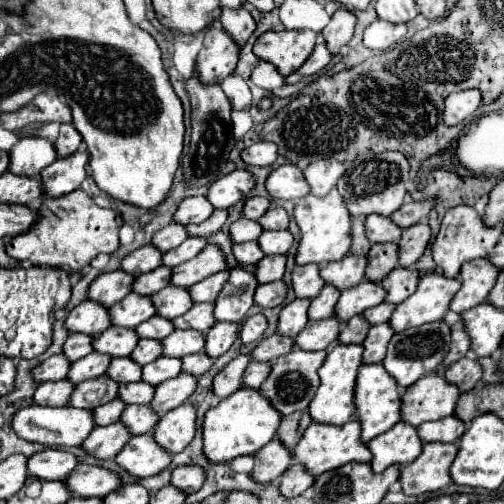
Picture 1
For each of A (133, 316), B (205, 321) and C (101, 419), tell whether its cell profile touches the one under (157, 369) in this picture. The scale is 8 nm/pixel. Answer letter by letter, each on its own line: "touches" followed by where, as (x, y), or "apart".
A: apart
B: apart
C: apart

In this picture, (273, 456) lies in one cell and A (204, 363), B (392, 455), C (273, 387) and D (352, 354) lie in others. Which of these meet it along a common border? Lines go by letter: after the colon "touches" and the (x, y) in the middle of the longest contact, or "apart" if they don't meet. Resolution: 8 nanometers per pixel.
A: apart
B: apart
C: apart
D: apart

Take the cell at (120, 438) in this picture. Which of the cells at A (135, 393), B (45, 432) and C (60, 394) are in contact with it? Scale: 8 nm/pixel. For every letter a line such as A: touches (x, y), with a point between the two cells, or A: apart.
A: apart
B: touches (87, 436)
C: apart

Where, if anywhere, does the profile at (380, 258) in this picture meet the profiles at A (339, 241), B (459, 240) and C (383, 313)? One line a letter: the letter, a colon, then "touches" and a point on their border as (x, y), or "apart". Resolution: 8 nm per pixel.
A: apart
B: apart
C: apart

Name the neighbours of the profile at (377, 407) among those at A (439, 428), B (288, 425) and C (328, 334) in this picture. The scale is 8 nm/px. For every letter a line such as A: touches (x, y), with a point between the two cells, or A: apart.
A: apart
B: apart
C: apart

